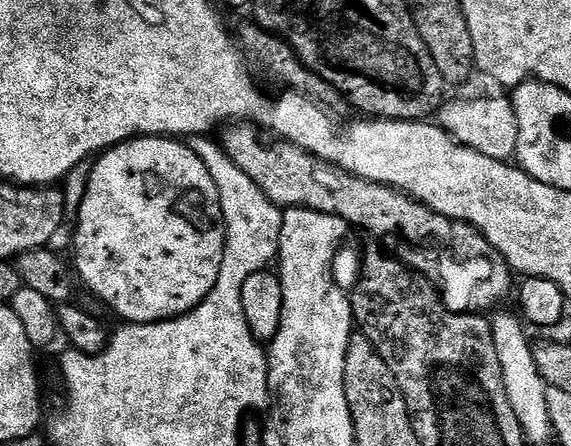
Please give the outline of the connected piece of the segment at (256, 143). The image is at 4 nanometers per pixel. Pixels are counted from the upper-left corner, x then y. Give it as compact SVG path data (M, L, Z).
M225 124L220 135L219 144L234 166L258 183L273 205L284 209L313 209L341 217L349 226L361 225L370 236L381 241L379 244L390 251L391 256L435 286L441 301L452 313L491 312L502 305L500 303L509 293L510 268L472 225L438 215L399 189L347 173L296 145L267 145L251 124Z

